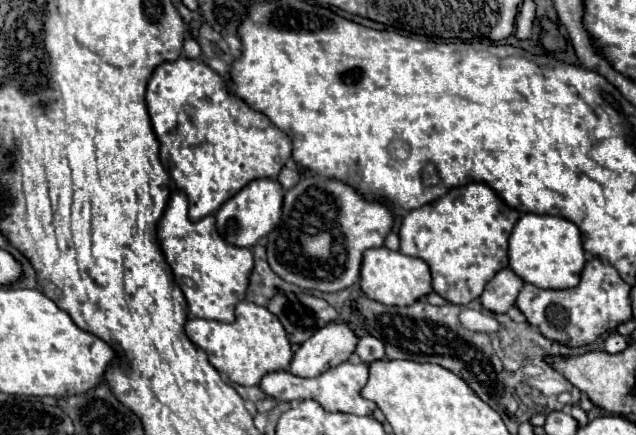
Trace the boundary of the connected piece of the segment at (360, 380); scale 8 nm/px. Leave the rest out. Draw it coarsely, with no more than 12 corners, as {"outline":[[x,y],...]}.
{"outline":[[342,362],[320,376],[264,374],[260,390],[278,402],[316,400],[328,412],[368,416],[360,396],[366,362]]}

